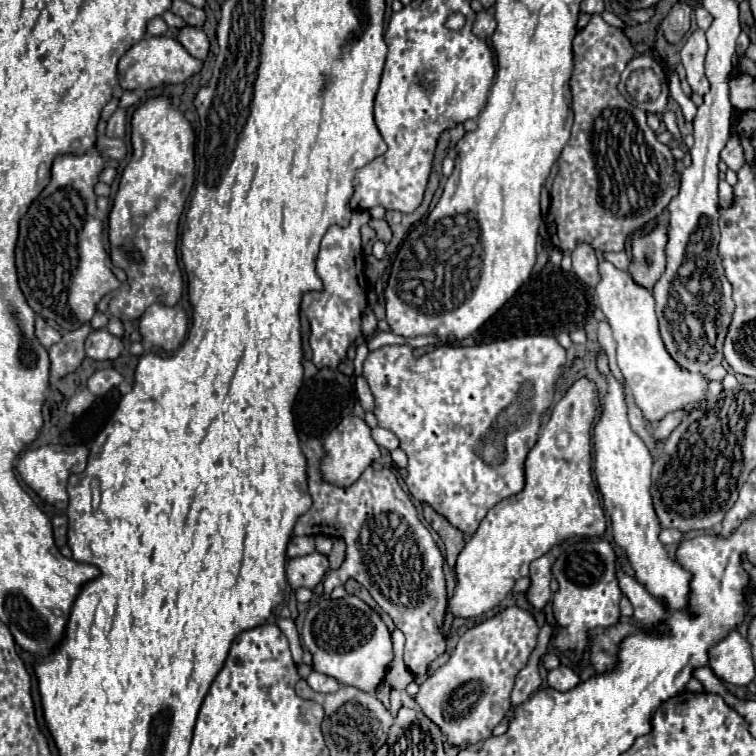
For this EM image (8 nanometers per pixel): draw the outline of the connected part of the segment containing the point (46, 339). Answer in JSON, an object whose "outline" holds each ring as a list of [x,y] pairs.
{"outline":[[[36,319],[36,337],[38,337],[38,341],[48,349],[48,347],[52,347],[52,343],[58,343],[60,341],[60,333],[54,329],[54,327],[50,327],[44,319]]]}

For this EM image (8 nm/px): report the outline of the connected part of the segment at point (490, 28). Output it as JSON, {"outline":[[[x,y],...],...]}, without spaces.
{"outline":[[[480,11],[476,15],[476,23],[474,23],[474,33],[482,39],[488,39],[496,29],[496,21],[488,11]]]}

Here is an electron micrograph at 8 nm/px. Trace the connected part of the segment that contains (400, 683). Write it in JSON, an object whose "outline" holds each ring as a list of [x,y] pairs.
{"outline":[[[402,655],[396,657],[390,665],[390,671],[386,673],[386,683],[392,687],[392,689],[406,689],[408,683],[414,681],[414,675],[408,671],[408,667],[404,665],[402,661]]]}

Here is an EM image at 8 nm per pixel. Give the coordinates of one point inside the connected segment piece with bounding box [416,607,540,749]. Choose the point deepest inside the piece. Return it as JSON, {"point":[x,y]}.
{"point":[467,697]}

